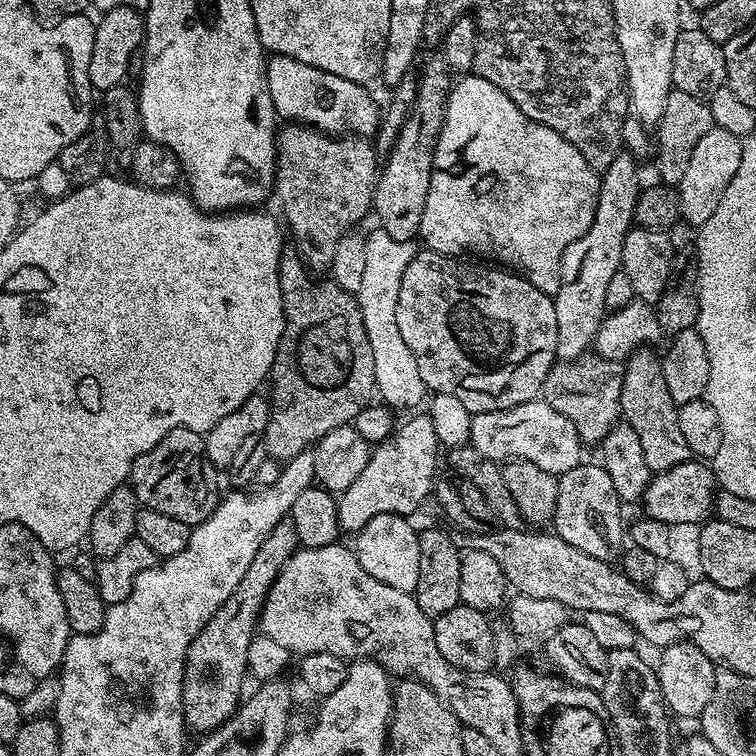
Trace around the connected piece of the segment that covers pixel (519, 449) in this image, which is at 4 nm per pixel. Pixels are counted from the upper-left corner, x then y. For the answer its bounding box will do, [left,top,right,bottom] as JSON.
[470,398,586,477]

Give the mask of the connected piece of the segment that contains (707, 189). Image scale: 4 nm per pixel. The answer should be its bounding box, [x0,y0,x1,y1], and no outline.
[678,127,742,226]

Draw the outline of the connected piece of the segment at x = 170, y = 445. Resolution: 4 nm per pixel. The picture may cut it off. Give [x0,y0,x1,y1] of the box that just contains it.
[130,428,218,526]

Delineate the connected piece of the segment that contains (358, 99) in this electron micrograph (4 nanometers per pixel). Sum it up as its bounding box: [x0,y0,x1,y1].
[264,55,381,138]

